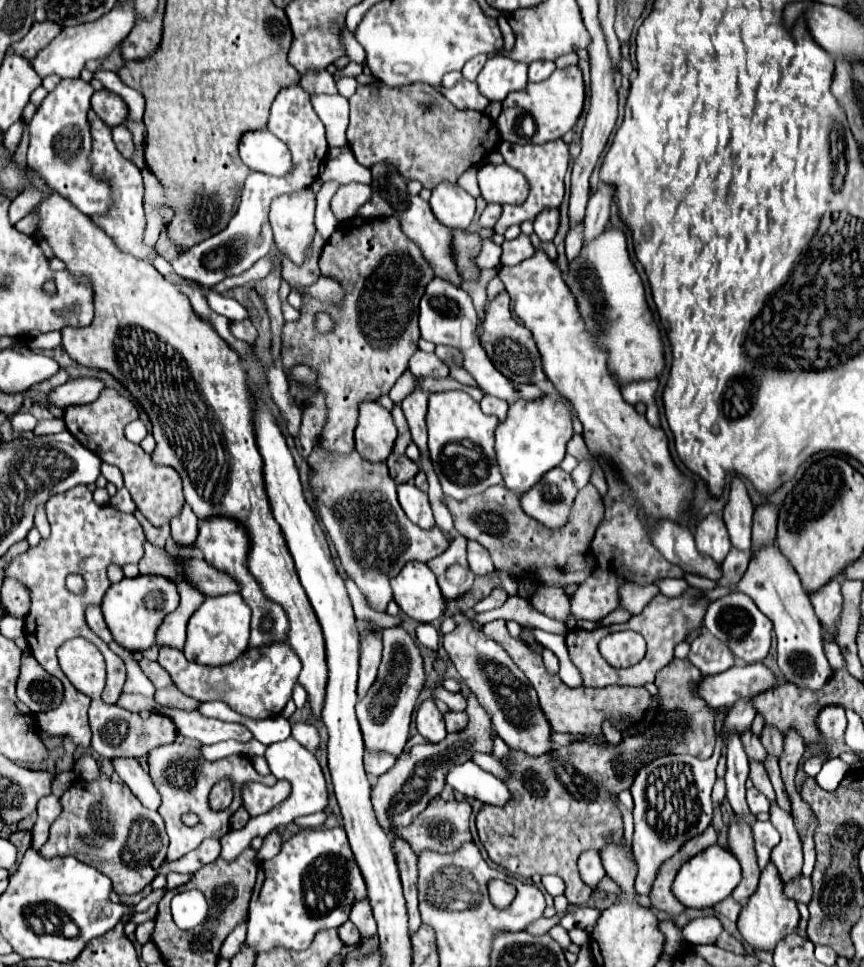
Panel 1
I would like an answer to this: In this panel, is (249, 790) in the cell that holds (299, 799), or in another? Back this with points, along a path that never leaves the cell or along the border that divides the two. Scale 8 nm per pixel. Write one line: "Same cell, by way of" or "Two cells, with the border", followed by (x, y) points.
Two cells, with the border (251, 817), (271, 812), (278, 804), (281, 804), (290, 796), (292, 785), (287, 780), (278, 779)

